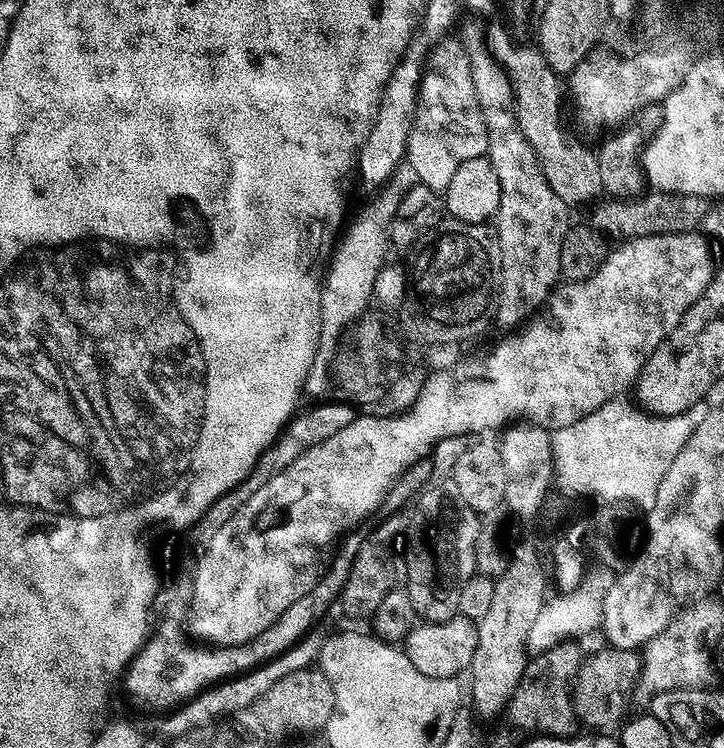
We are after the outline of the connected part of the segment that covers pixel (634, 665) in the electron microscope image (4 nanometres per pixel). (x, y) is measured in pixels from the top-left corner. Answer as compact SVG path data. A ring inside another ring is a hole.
M604 646L601 652L593 656L585 655L570 684L572 708L576 712L577 721L581 725L589 724L592 730L610 730L608 728L616 722L618 724L624 710L624 694L631 691L641 663L641 657L631 648Z

